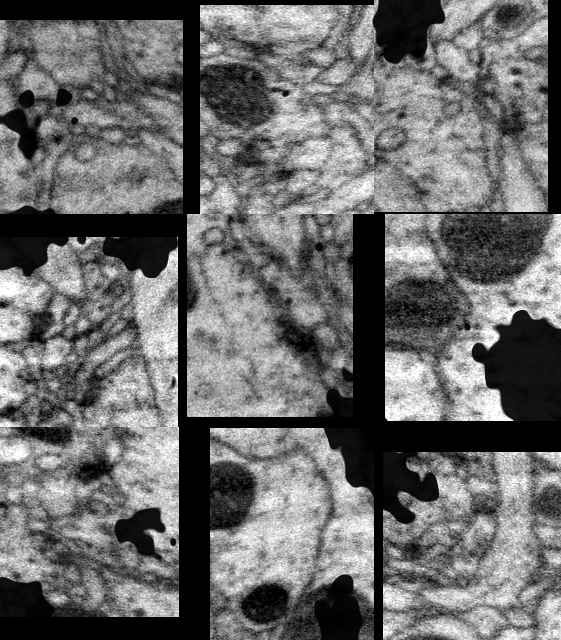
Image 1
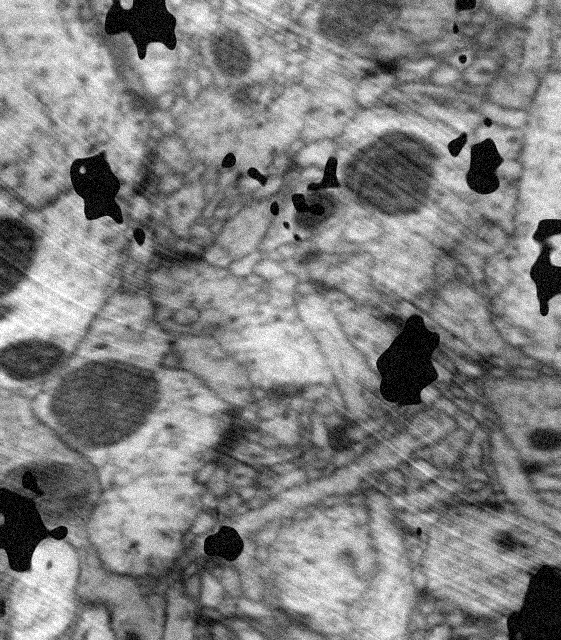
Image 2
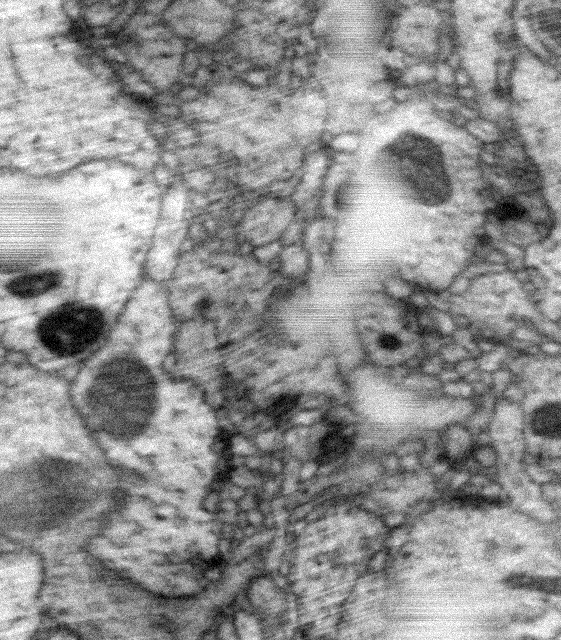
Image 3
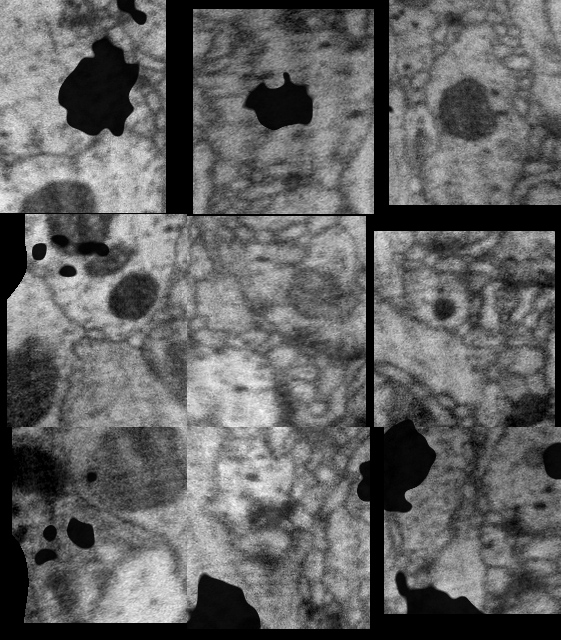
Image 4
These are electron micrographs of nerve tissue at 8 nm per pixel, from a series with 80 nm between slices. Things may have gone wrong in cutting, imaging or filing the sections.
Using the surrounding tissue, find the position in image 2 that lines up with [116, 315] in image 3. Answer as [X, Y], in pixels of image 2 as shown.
[86, 337]

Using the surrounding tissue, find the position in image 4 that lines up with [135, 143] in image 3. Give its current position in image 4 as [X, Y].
[140, 119]

